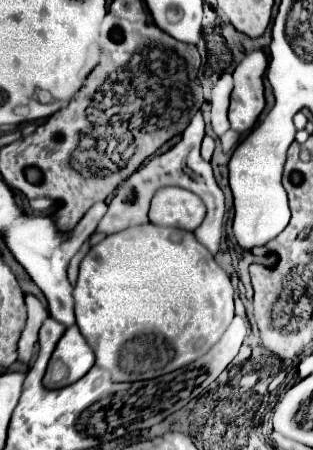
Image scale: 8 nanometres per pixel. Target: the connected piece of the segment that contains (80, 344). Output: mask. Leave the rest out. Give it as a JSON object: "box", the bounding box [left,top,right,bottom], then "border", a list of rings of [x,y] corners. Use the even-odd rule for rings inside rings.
{"box":[44,325,94,389],"border":[[[78,325],[66,329],[52,354],[46,373],[44,386],[48,389],[62,387],[84,377],[94,365],[94,351],[88,347]]]}

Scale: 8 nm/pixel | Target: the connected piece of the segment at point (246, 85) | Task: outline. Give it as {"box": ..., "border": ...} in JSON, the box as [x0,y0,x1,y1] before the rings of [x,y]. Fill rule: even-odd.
{"box":[228,49,268,133],"border":[[[262,49],[250,51],[234,69],[234,91],[230,97],[228,119],[234,131],[246,133],[264,109],[264,73],[268,57]]]}

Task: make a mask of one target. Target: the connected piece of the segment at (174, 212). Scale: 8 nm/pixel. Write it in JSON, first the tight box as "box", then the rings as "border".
{"box":[150,187,206,231],"border":[[[182,187],[158,189],[150,205],[150,221],[154,225],[194,231],[206,215],[202,199]]]}

